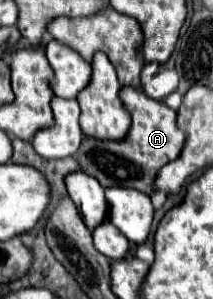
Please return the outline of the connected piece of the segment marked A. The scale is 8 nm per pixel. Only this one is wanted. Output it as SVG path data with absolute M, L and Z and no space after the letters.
M122 87L120 99L132 117L130 131L120 141L100 141L82 135L78 149L78 165L84 173L100 181L102 187L130 187L152 193L152 183L162 165L176 159L184 145L184 133L176 127L176 111L162 101L154 101L136 87Z

